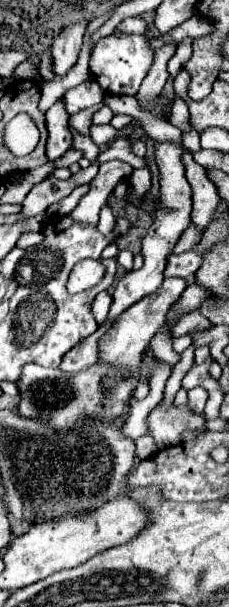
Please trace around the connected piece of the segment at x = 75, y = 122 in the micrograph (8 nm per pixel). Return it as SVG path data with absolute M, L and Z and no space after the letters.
M99 103L93 107L87 108L79 113L70 115L69 125L83 135L89 135L89 130L92 125L92 116L97 112L104 103Z

